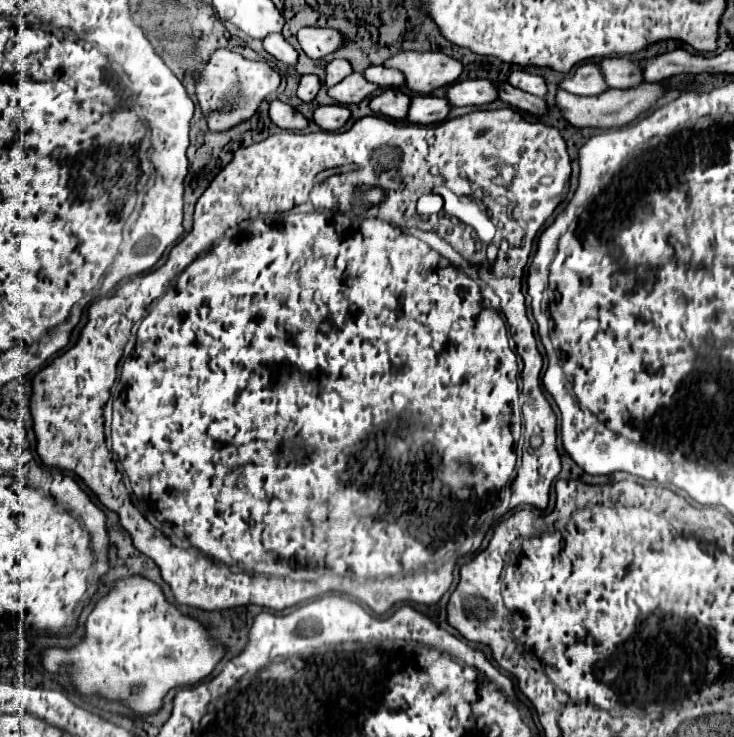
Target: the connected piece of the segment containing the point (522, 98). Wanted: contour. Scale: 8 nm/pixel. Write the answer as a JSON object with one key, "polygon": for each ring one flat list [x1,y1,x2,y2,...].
{"polygon":[[500,82,498,84,498,98,510,106,516,106,520,110,526,110,526,112,532,112,536,116,542,116,546,112,546,102,544,98,538,98,538,96,532,96,532,94,526,94,514,86,510,86,508,82]]}

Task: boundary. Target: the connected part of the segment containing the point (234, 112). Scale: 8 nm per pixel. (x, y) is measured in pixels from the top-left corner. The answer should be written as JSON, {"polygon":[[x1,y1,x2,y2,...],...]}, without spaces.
{"polygon":[[216,50,202,70,200,80,196,84,196,96,202,106,204,116,208,118,210,130,228,130,242,120,248,120,260,106,260,102,276,90,280,84,280,74,264,60,252,62,234,54,230,50]]}

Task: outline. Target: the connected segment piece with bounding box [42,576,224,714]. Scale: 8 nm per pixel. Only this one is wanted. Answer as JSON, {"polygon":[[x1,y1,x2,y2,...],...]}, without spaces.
{"polygon":[[140,576,118,580,116,586,104,596,86,622,86,636,82,644,62,650,62,648,48,648,44,652,44,668,52,674,72,670,72,682,78,686,80,694,98,692,110,700,124,700,136,714,156,712,162,706,162,698,170,688,176,686,194,686,204,680,218,660,222,658,224,650,214,646,208,640,208,632,200,622,182,614,176,606,166,602,162,590]]}

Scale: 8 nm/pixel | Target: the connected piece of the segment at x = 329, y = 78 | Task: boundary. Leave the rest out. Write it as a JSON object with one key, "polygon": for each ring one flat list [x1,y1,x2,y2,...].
{"polygon":[[332,60,326,64,326,86,332,86,352,74,352,66,348,60]]}

